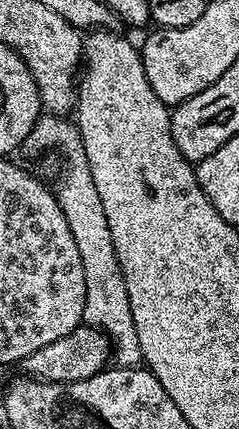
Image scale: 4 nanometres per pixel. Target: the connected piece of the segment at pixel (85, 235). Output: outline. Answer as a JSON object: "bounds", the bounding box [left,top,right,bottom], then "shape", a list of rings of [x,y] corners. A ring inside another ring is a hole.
{"bounds":[22,115,143,367],"shape":[[[63,115],[40,116],[33,131],[29,131],[23,140],[22,148],[31,153],[47,153],[56,149],[67,160],[67,170],[59,181],[57,196],[61,211],[65,211],[65,223],[69,223],[69,231],[73,231],[73,243],[77,243],[77,251],[81,251],[81,267],[85,267],[83,324],[92,325],[110,337],[114,360],[120,366],[135,367],[143,361],[143,356],[137,343],[133,311],[129,307],[129,291],[113,247],[109,219],[105,219],[105,207],[101,207],[101,195],[97,195],[97,186],[93,184],[93,175],[89,171],[89,159],[79,137],[78,124],[67,120],[71,119]]]}

